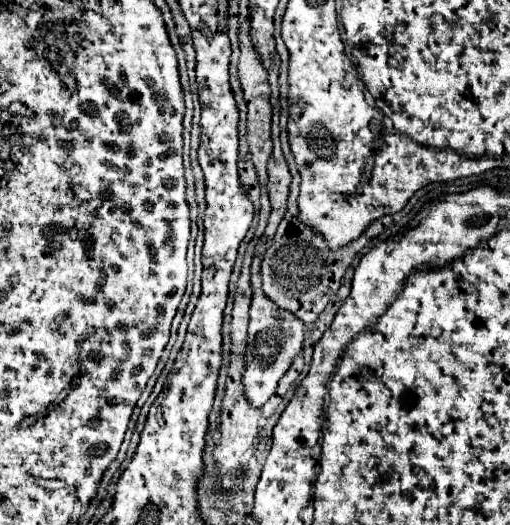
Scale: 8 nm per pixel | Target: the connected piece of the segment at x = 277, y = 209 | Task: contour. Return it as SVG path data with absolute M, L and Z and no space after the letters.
M273 140L273 158L267 164L269 168L269 198L271 198L271 216L267 228L277 228L287 212L287 196L291 184L291 172L281 150L281 142Z

